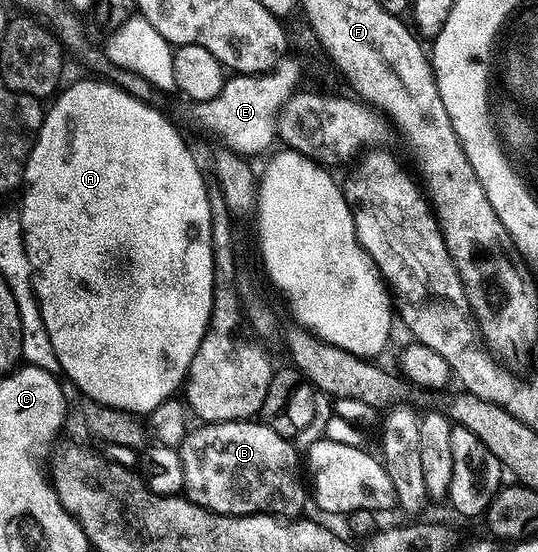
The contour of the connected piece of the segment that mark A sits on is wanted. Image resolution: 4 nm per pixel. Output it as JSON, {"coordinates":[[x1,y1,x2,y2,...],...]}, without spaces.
{"coordinates":[[102,78,89,79,79,80,67,89,64,87,54,97,55,105,46,109,39,137,29,154,23,175,25,187,22,189,23,208,18,209,19,220,23,224,23,241,35,281,35,297,39,299,41,318,45,322,45,330,49,330,53,350,57,350,59,372,64,377,67,375,88,400,119,408,123,412,150,414,155,407,172,399,178,388,180,391,184,387,193,354,197,354,197,346,201,346,211,321,215,285,211,200,207,197,207,184,203,181,203,172,194,154,187,149,182,134,162,116,163,112,158,107,131,97]]}

